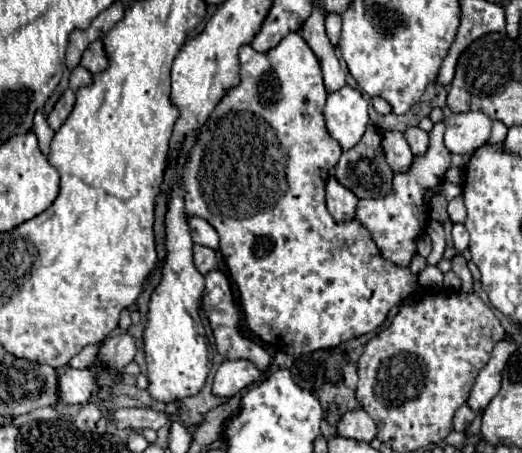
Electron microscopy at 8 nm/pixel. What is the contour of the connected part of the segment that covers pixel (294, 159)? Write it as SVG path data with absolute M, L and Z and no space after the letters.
M298 33L286 35L272 51L266 51L266 53L256 53L256 51L252 51L250 45L246 45L240 49L240 77L242 77L240 85L234 87L232 91L228 91L228 95L218 103L216 111L210 115L208 123L200 129L196 147L190 151L190 159L184 167L184 189L186 189L186 213L206 219L220 235L220 251L228 265L230 277L234 279L234 283L238 287L240 307L244 313L246 327L250 329L250 333L254 337L258 337L260 341L270 343L270 345L280 345L280 351L284 351L288 355L330 349L330 347L340 345L342 341L348 341L348 339L354 339L354 337L380 329L386 323L386 315L388 315L390 307L396 307L404 299L414 295L414 291L418 289L418 277L410 271L410 267L400 267L400 265L394 265L392 261L386 261L380 255L370 233L358 219L338 223L326 211L324 185L326 185L330 169L338 163L342 151L340 151L340 145L328 135L326 125L324 125L322 109L324 109L328 93L322 83L322 71L320 71L320 63L316 59L316 55L312 53L308 43Z

